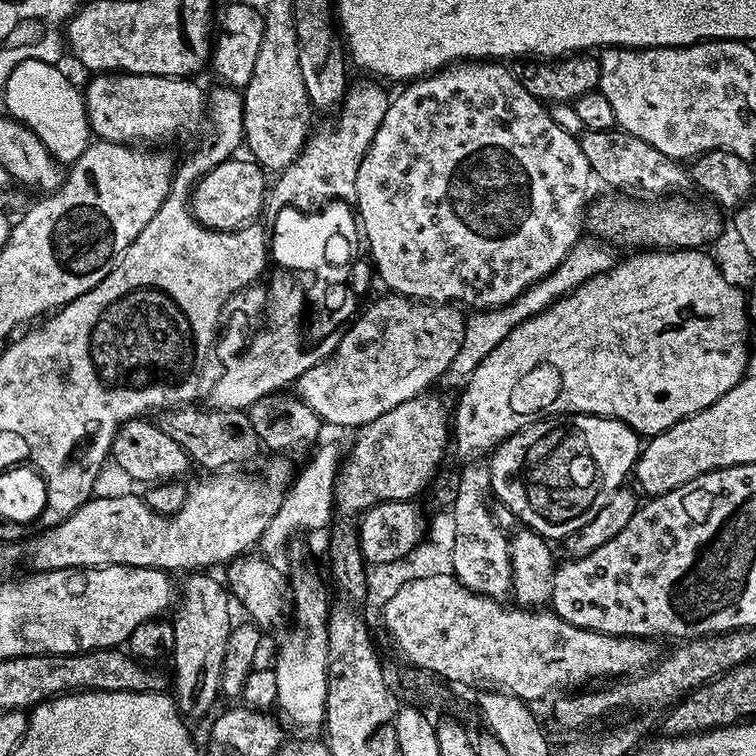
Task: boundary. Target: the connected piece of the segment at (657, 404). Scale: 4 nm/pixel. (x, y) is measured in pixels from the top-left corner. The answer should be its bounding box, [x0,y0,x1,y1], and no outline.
[450,250,750,458]

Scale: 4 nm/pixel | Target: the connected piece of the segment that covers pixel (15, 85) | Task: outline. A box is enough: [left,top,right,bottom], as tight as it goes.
[4,58,90,165]

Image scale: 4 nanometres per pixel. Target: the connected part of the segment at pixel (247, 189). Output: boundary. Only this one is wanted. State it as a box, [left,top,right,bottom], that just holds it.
[190,158,266,232]

